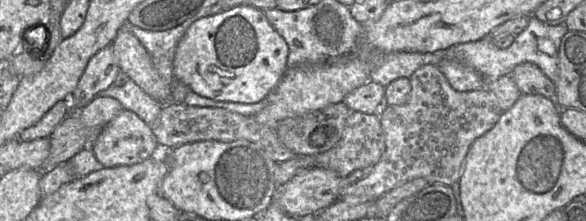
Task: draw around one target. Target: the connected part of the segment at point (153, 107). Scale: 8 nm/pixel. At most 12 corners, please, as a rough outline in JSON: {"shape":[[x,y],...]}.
{"shape":[[132,79],[97,94],[117,99],[123,109],[152,125],[162,104]]}

